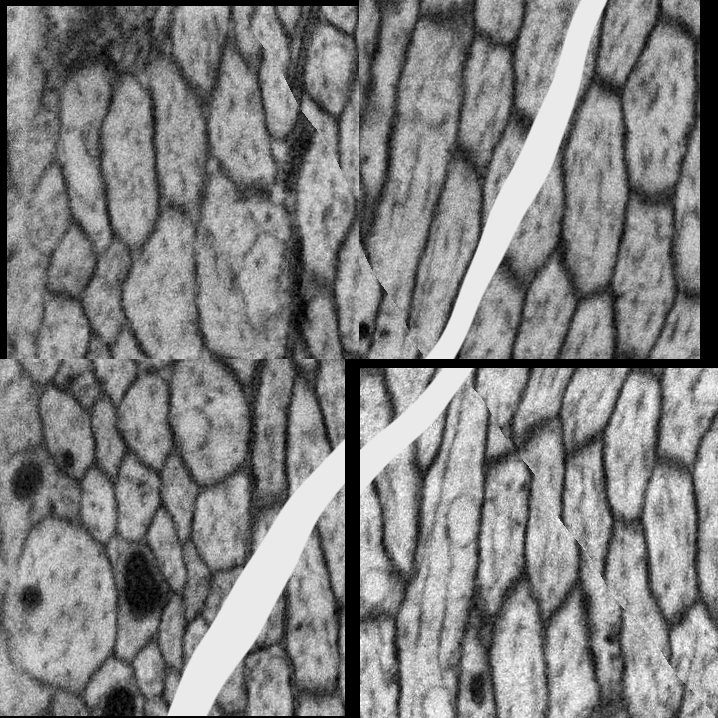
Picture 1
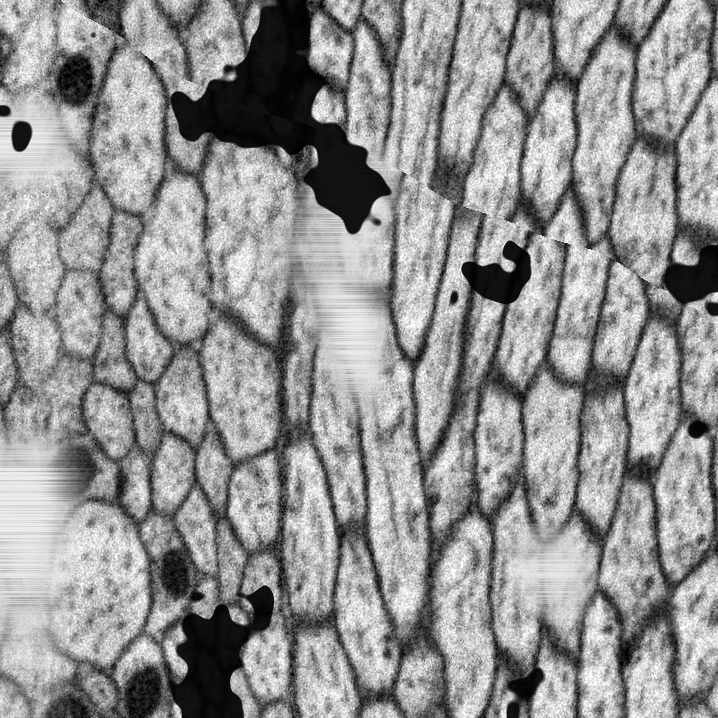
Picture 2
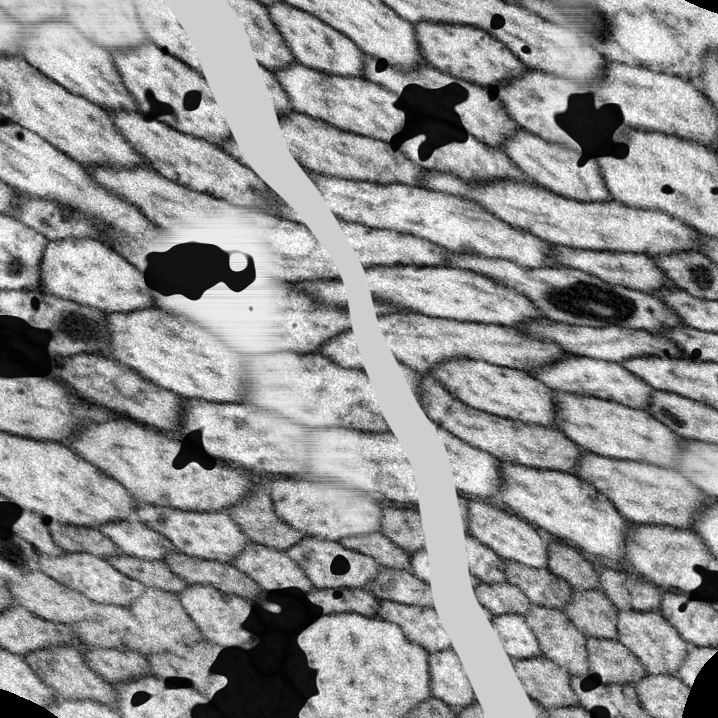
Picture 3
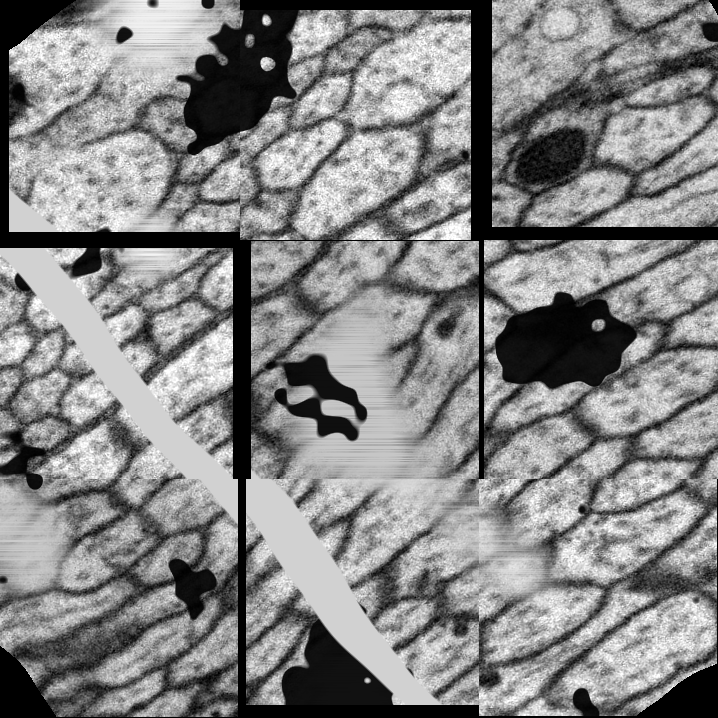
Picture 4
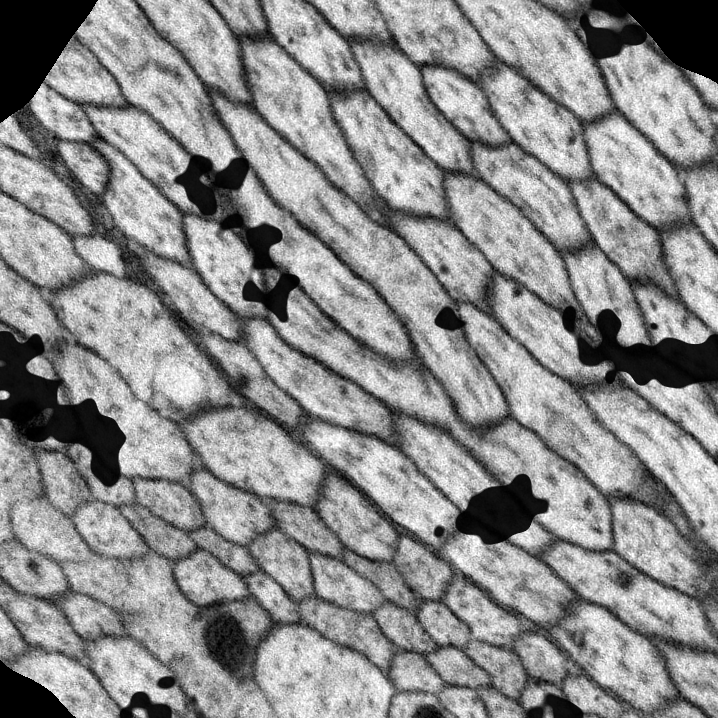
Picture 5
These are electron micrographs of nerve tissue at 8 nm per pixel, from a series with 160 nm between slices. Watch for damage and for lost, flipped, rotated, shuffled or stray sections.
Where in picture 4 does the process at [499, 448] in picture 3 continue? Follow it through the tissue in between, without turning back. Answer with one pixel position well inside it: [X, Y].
[155, 467]

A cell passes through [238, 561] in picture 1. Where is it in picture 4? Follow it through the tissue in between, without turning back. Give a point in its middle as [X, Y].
[270, 262]

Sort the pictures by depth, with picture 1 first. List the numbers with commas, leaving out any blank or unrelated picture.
1, 2, 5, 4, 3

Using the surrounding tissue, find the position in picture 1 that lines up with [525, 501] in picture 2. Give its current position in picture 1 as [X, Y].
[530, 521]

